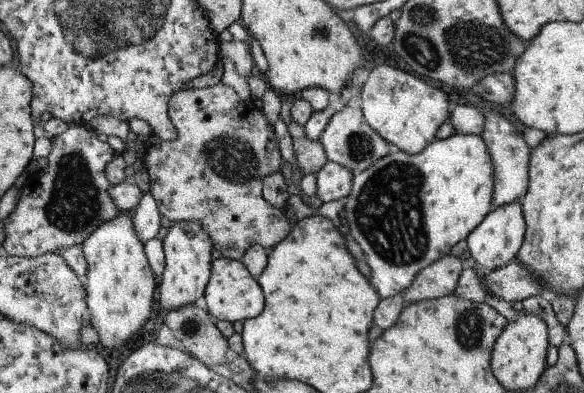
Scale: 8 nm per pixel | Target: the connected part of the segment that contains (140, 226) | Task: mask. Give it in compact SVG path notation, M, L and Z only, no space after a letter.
M142 193L139 203L134 209L133 220L142 242L156 239L160 228L165 224L155 198L150 193Z

